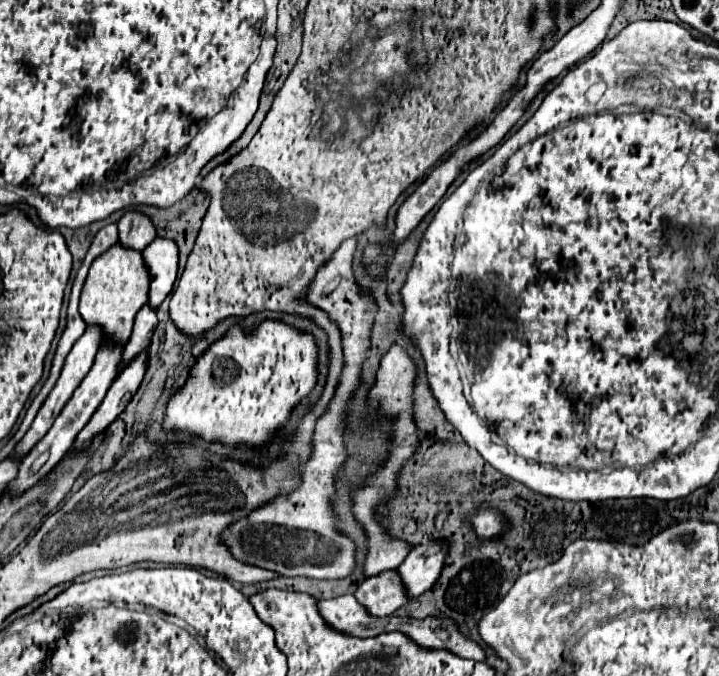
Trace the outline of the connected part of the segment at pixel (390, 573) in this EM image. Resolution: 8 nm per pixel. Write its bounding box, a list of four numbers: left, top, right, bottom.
[355,569,411,617]

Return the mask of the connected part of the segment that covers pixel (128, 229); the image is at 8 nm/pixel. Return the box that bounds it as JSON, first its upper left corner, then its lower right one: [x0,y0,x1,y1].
[119,211,157,251]

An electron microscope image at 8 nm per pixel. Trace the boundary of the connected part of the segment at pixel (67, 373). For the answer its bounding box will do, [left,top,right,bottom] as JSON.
[13,325,103,455]

